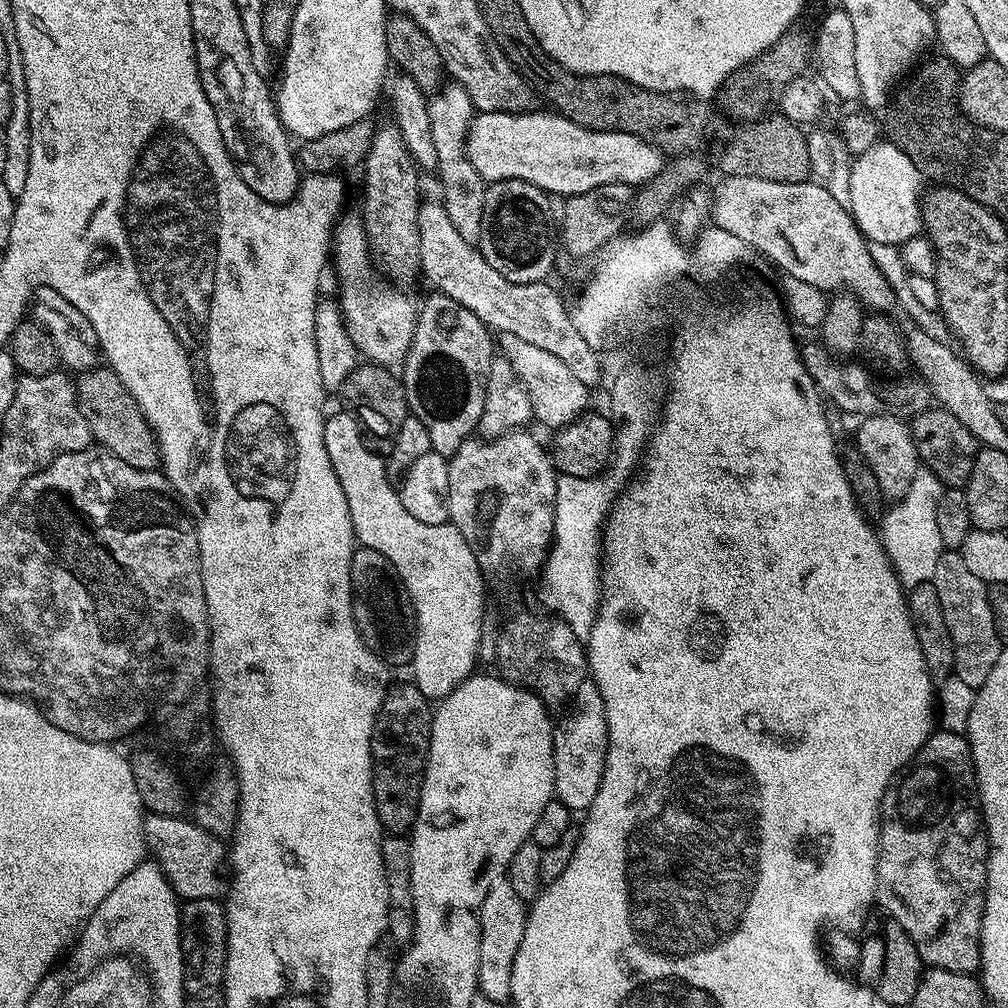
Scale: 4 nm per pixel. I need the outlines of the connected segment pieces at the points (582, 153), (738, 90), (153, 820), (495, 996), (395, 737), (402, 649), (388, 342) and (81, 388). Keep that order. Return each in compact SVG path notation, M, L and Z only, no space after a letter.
M555 110L536 111L481 112L473 115L466 151L470 162L485 182L525 180L553 197L567 198L586 194L586 190L594 190L598 186L644 180L644 176L654 176L656 168L660 168L660 156L656 156L648 144L632 140L632 136L615 136L613 132L584 128Z
M797 30L789 31L781 40L772 48L757 56L751 64L744 65L739 72L731 77L730 83L727 85L728 100L718 100L713 102L712 106L715 111L722 111L728 117L732 118L735 114L740 116L748 116L744 118L752 118L759 115L760 108L764 108L768 103L775 101L786 85L801 75L805 71L804 68L810 64L810 40L803 36Z
M145 815L144 839L147 847L154 855L164 877L176 891L181 901L215 900L226 892L226 844L223 839L198 826L191 819L175 816Z
M508 879L494 882L490 894L480 907L480 945L478 946L479 993L489 1000L507 1001L511 997L510 974L514 970L514 954L522 946L522 934L528 921L526 901L514 894Z
M393 683L376 715L376 725L372 731L372 793L376 803L376 813L381 825L392 834L408 834L416 822L416 811L420 805L420 787L424 781L424 763L428 761L430 738L432 737L433 705L426 699L415 683Z
M357 547L350 562L352 583L352 613L360 636L370 650L383 658L385 664L411 665L414 658L416 611L404 583L398 578L398 570L378 550Z
M341 215L332 229L330 264L340 275L338 303L344 315L344 325L354 342L357 353L365 361L381 366L403 365L404 356L416 330L417 301L412 301L400 288L383 288L384 280L372 276L374 256L368 247L368 235L359 215Z
M97 366L89 372L79 373L74 383L82 418L86 418L86 426L90 426L92 439L99 447L114 453L122 458L122 462L138 470L156 470L161 467L160 449L156 446L152 427L146 422L138 402L134 402L130 390L122 386L118 374L114 374L107 366Z

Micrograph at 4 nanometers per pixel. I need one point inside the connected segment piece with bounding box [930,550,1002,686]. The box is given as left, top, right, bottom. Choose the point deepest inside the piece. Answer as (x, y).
(977, 642)

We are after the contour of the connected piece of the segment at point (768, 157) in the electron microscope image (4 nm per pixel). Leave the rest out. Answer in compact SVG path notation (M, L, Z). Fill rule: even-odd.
M775 114L769 120L757 119L748 122L745 128L740 128L736 133L727 137L724 153L718 158L718 164L724 171L725 177L729 176L757 176L762 178L780 177L783 184L809 179L810 158L807 154L805 133L799 132L797 125L783 116Z

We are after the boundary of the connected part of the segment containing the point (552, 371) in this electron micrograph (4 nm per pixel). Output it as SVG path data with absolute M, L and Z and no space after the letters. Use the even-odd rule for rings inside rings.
M501 335L498 344L502 347L503 355L514 366L518 378L526 386L530 394L530 406L533 417L537 421L541 420L546 427L551 430L559 430L564 425L575 420L578 416L583 416L589 411L588 396L590 390L582 382L578 382L576 375L570 371L570 366L562 362L554 354L549 354L539 346L534 346L530 342L522 342L522 338Z

